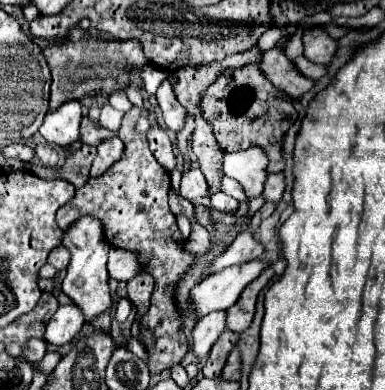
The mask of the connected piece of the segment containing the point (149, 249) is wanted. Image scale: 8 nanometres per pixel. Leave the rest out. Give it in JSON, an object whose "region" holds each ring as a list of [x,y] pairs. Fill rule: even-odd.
{"region":[[[131,108],[119,130],[119,138],[125,144],[123,156],[101,176],[89,178],[89,182],[77,188],[73,200],[57,210],[57,224],[67,230],[73,218],[93,216],[103,224],[105,240],[121,250],[135,252],[143,262],[143,270],[155,280],[155,294],[151,296],[151,308],[139,322],[141,344],[149,356],[149,372],[159,374],[175,364],[181,364],[189,350],[189,340],[183,334],[183,318],[175,302],[175,288],[185,272],[193,266],[193,254],[185,250],[185,238],[177,228],[175,216],[169,210],[167,198],[171,188],[169,172],[153,158],[147,136],[137,134],[139,108]]]}

